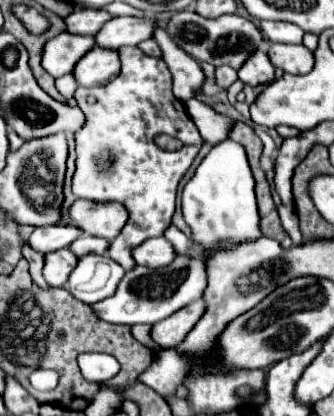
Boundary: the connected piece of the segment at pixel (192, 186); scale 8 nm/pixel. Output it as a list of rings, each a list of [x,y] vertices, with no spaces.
[[[223,140],[211,148],[199,164],[195,176],[183,188],[183,218],[193,230],[193,240],[205,248],[213,248],[219,240],[255,240],[261,236],[259,214],[255,202],[255,182],[241,144]]]

